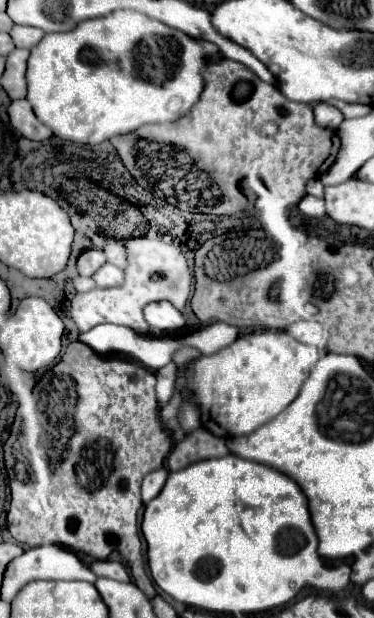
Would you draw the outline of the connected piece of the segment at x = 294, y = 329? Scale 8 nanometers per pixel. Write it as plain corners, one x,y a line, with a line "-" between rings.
297,321
293,325
289,325
285,329
293,339
305,343
305,345
317,345
321,349
326,348
329,345
329,337
331,333
327,333
327,329
321,325
321,323
315,323
315,321

